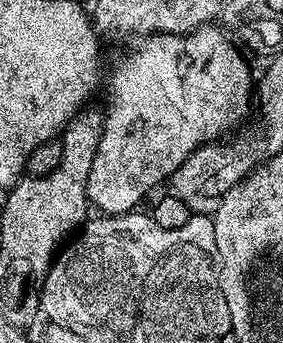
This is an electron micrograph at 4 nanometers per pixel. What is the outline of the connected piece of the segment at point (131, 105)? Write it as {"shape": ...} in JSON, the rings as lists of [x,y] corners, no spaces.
{"shape":[[[216,25],[199,27],[187,35],[149,35],[141,47],[134,48],[113,69],[108,79],[104,132],[88,178],[88,201],[95,210],[97,207],[97,212],[127,215],[137,210],[152,187],[159,183],[161,186],[186,157],[206,143],[223,140],[241,126],[239,123],[248,115],[248,106],[254,103],[254,75],[252,79],[247,61],[240,56],[241,48],[231,47],[227,38]]]}

